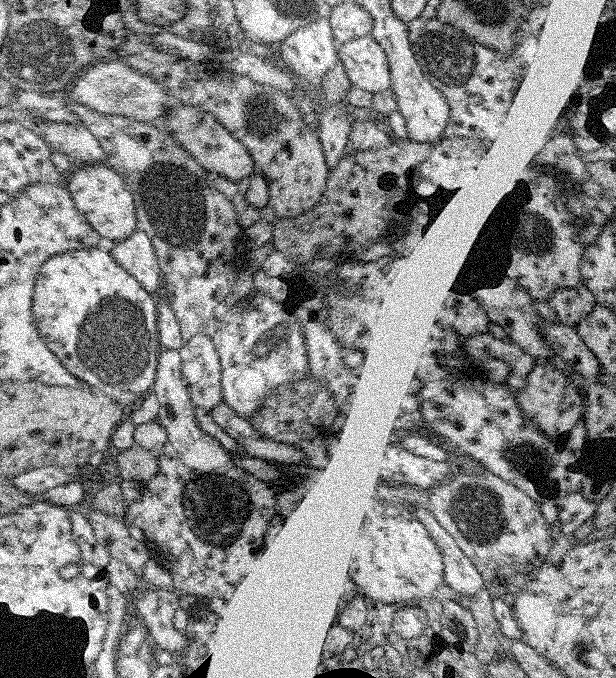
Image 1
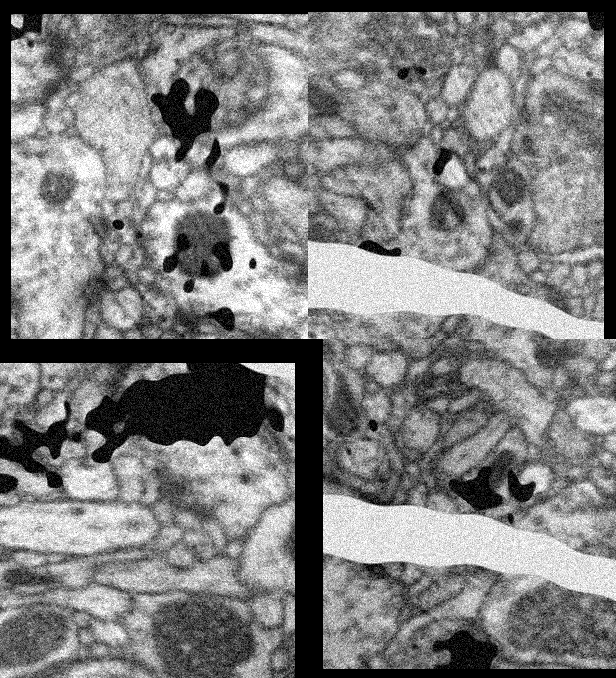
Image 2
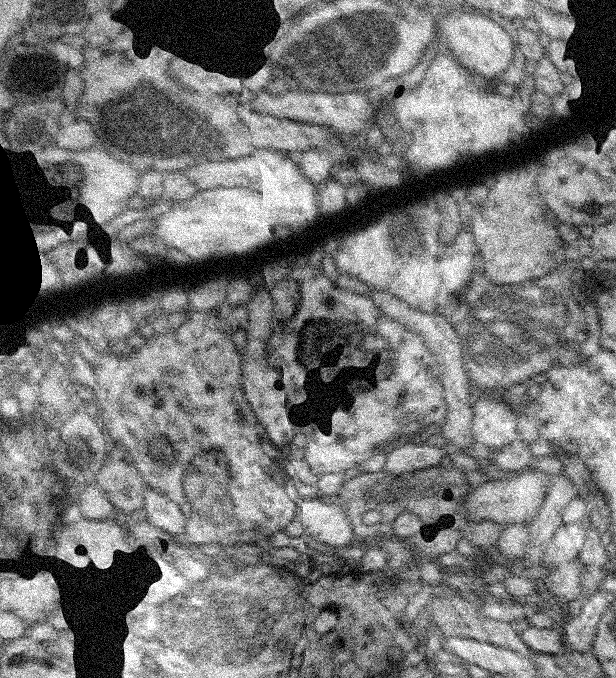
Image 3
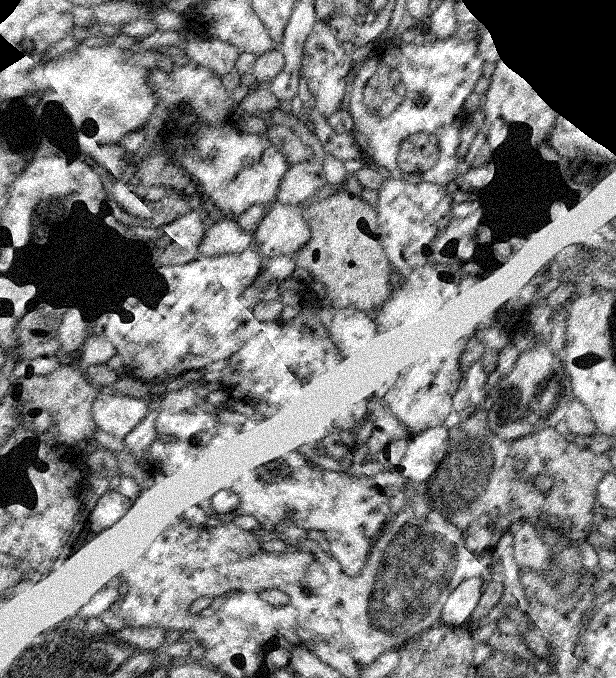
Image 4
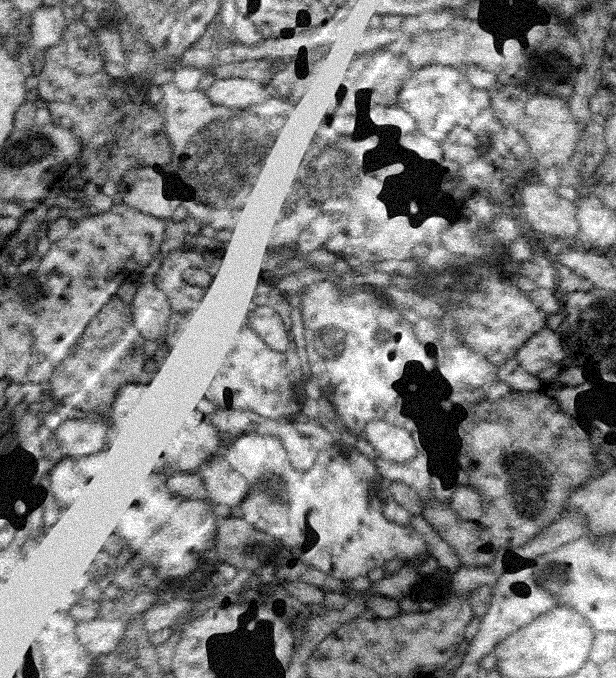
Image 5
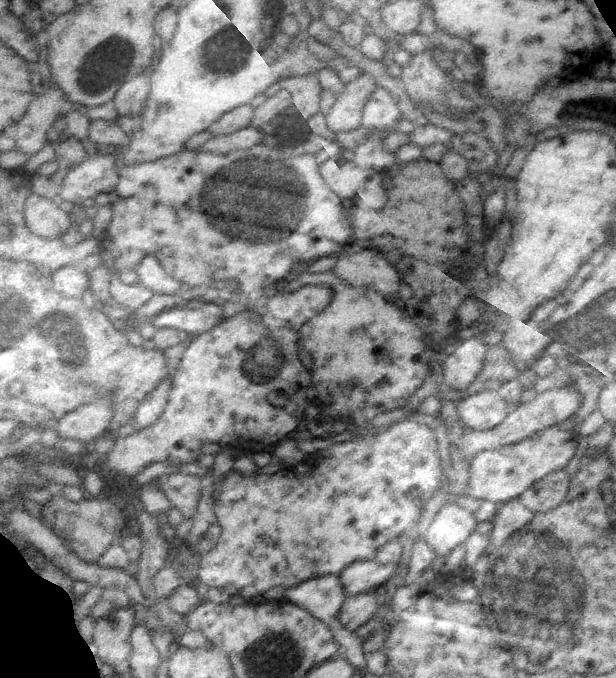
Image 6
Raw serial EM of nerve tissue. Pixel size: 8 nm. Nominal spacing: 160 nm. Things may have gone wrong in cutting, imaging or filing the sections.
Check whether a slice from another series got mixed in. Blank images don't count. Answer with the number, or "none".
1

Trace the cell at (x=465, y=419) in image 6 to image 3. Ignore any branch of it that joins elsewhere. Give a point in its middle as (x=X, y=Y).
(x=409, y=457)

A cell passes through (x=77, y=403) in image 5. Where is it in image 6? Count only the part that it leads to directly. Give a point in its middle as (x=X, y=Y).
(x=416, y=235)

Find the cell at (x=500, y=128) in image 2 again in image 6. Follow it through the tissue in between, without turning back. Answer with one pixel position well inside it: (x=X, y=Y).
(x=199, y=676)

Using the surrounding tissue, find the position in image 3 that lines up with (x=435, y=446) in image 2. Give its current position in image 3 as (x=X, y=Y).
(x=494, y=523)

